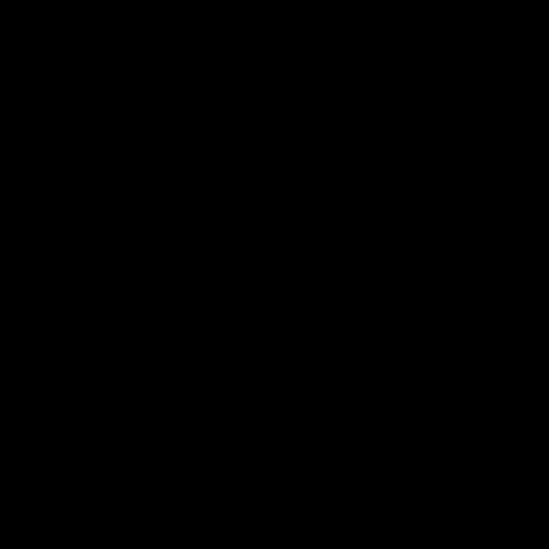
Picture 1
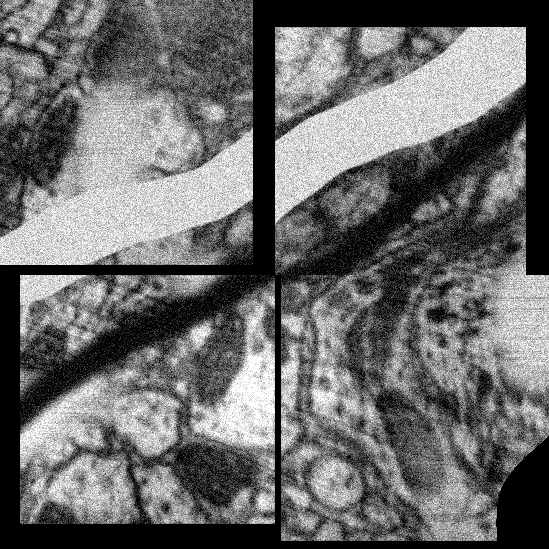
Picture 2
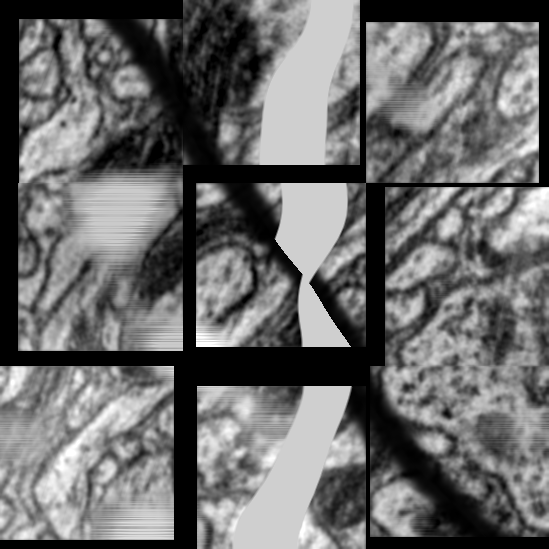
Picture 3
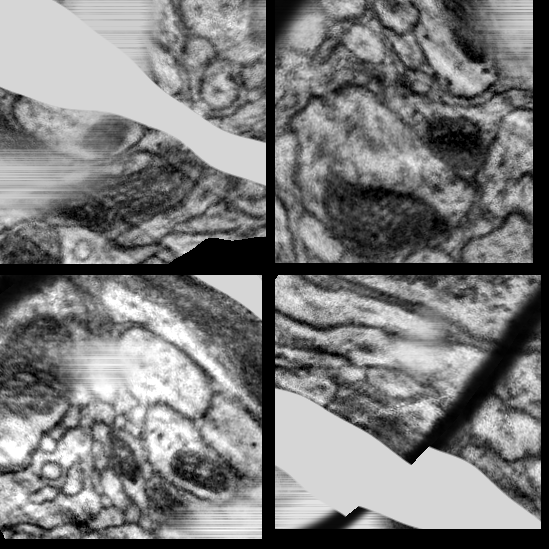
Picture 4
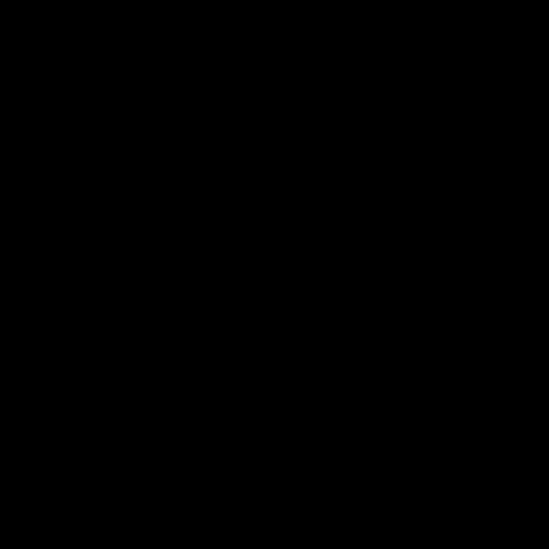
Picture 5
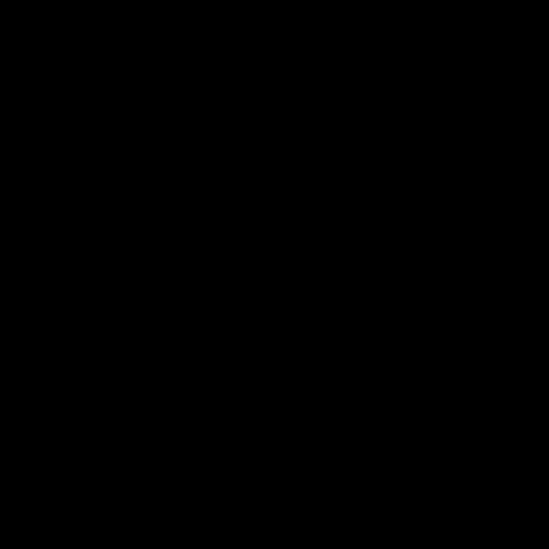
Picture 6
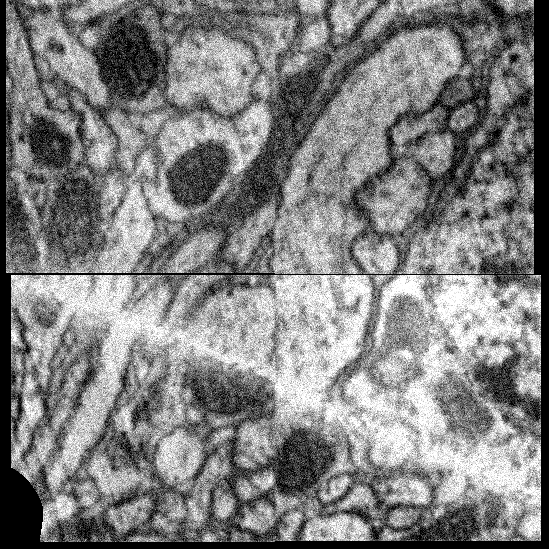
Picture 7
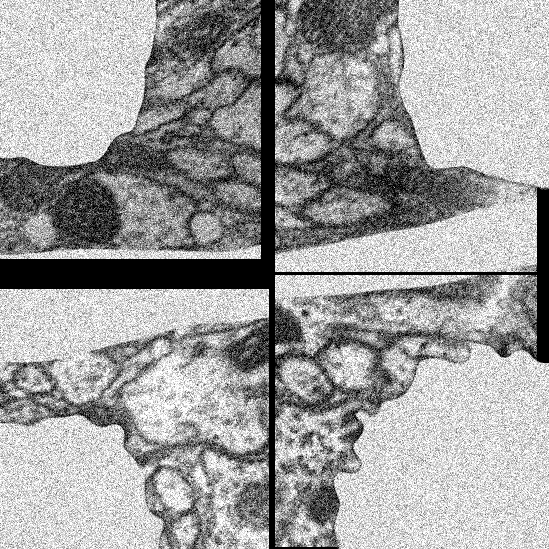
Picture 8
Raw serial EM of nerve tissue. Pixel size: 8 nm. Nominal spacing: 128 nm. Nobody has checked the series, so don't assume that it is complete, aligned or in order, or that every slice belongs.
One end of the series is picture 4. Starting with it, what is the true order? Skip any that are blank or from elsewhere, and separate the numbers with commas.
4, 3, 2, 8, 7

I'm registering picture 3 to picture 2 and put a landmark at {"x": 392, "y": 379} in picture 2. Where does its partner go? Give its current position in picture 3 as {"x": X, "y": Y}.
{"x": 490, "y": 401}

